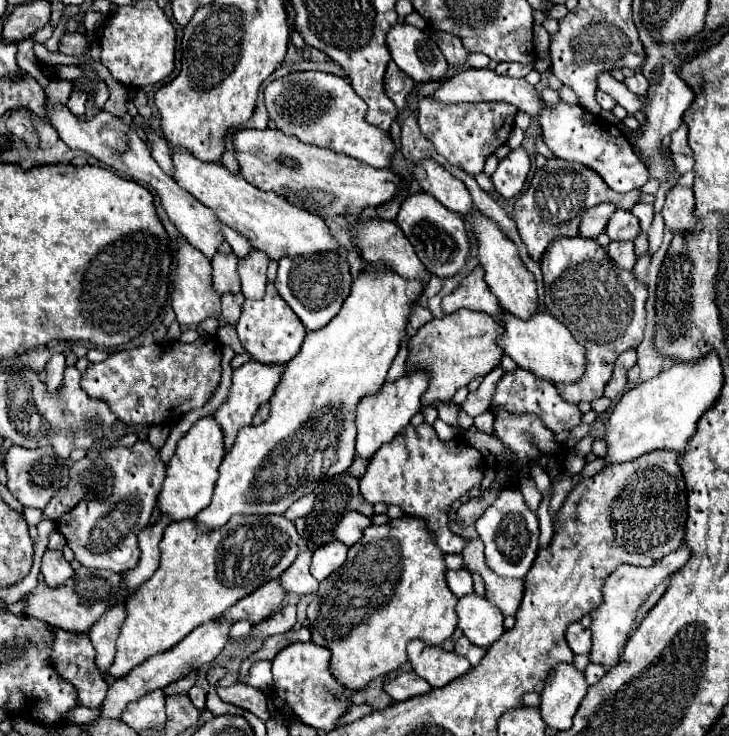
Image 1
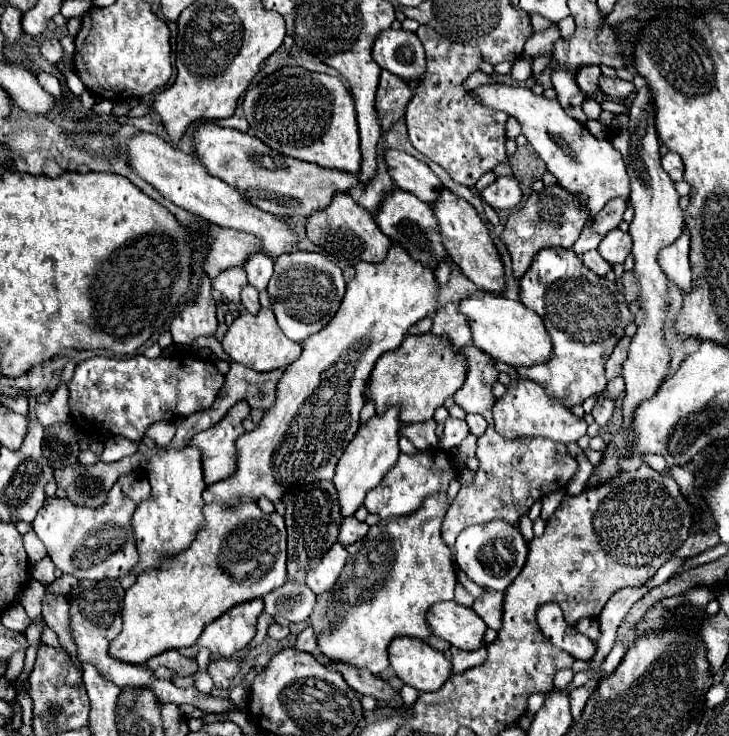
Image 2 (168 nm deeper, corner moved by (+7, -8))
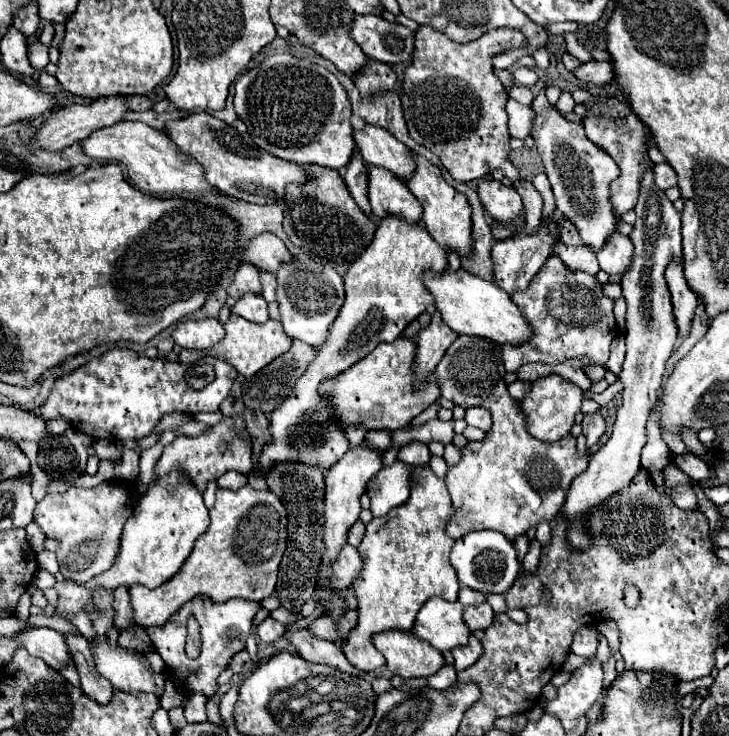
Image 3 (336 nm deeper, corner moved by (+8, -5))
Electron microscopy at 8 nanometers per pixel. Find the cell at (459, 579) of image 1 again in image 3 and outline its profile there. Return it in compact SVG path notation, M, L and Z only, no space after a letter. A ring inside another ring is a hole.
M460 589L458 601L460 601L462 605L478 605L478 603L484 601L484 595L482 595L482 593L476 593L474 589Z

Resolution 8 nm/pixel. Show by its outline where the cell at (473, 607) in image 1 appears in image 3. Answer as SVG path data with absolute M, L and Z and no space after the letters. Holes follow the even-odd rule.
M432 597L418 611L412 633L428 641L438 651L450 651L454 647L468 645L470 629L462 617L464 607L460 601L444 601L442 597Z

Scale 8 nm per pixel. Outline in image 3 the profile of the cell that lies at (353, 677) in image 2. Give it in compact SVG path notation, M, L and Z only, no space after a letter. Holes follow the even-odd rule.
M286 629L284 637L296 647L298 655L304 657L306 661L330 665L330 667L340 669L344 673L352 673L356 677L364 677L364 671L360 671L354 665L350 665L350 661L344 657L344 653L342 653L340 647L336 647L330 641L314 637L308 629L298 629L298 631L288 631Z

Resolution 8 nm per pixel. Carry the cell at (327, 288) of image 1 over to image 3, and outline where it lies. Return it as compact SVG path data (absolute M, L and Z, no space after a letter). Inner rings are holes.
M294 257L292 261L284 261L276 273L278 289L276 301L280 307L280 321L284 325L286 335L292 339L300 339L312 347L324 343L328 327L336 319L342 303L344 303L344 287L342 277L330 267L316 259Z

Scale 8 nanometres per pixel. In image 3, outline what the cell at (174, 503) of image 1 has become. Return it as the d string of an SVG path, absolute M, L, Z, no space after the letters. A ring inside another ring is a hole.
M176 469L156 479L148 487L146 495L136 503L132 517L124 525L116 563L84 585L91 590L104 587L112 591L120 585L128 587L132 583L142 583L150 589L158 587L182 567L194 547L194 541L208 529L208 525L210 517L202 501L202 493L192 485L192 481L184 473Z

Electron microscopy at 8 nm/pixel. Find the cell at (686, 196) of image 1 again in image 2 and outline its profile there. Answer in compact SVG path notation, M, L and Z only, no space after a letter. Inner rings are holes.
M683 234L677 238L669 248L661 250L659 256L661 270L665 276L677 284L681 294L687 294L691 290L691 268L689 268L689 236Z

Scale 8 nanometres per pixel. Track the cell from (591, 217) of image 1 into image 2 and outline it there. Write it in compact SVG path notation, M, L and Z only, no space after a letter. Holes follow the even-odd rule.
M627 198L609 200L605 208L599 212L597 220L593 220L593 230L597 230L599 234L607 234L609 230L617 228L621 224L625 208L627 208Z

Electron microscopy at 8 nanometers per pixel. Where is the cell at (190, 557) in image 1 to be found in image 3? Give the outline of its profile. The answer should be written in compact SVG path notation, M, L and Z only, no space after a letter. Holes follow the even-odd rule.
M250 485L228 491L216 491L216 503L210 509L212 523L208 531L196 539L190 557L180 571L156 589L130 585L132 621L140 627L164 627L168 619L190 599L206 597L212 603L224 603L234 597L262 601L276 587L278 565L286 549L286 509L272 491L256 491Z

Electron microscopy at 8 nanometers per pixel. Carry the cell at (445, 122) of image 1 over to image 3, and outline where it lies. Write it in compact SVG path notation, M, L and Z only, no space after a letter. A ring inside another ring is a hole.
M420 25L416 35L418 49L414 51L412 63L406 69L402 81L402 109L410 137L424 145L426 149L430 149L448 169L448 173L460 183L480 181L494 169L502 169L508 177L512 177L512 181L516 181L518 173L508 161L510 133L508 133L508 115L504 109L508 93L492 71L492 55L502 53L504 49L510 47L524 45L524 35L514 29L494 29L468 45L460 45L450 37L444 37L444 33L426 25Z

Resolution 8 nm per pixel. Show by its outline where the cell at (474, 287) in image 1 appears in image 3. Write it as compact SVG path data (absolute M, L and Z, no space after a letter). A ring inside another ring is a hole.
M440 313L432 315L432 321L426 329L422 329L416 335L416 363L414 363L414 371L416 371L416 381L414 385L420 387L430 373L436 369L438 361L442 359L442 355L446 353L448 345L452 345L452 341L456 341L456 331L448 329L448 325L444 325L444 319L440 317Z

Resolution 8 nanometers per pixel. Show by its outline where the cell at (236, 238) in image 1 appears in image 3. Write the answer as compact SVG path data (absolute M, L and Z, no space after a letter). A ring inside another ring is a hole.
M260 271L260 283L262 283L262 295L270 303L276 299L276 275L268 271Z

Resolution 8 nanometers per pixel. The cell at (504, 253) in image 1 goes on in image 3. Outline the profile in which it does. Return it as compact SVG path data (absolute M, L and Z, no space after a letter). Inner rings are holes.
M418 155L414 157L416 157L416 173L406 181L406 187L414 193L414 197L424 207L424 215L422 215L424 227L428 229L430 237L438 245L446 247L448 251L456 251L460 257L470 257L472 255L472 207L468 205L466 195L450 187L436 165L426 161L424 157Z

